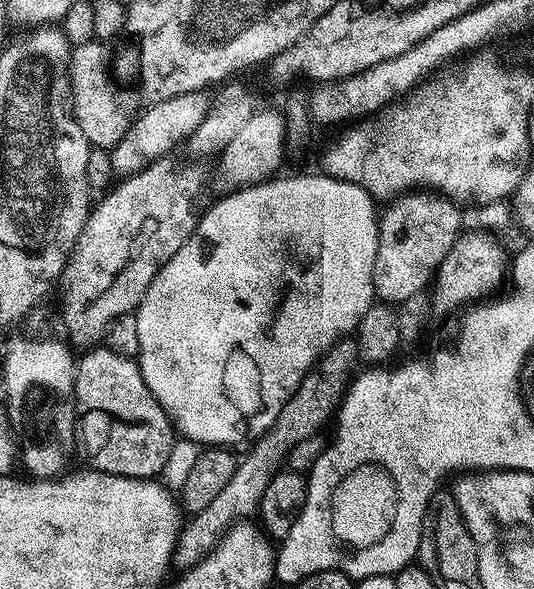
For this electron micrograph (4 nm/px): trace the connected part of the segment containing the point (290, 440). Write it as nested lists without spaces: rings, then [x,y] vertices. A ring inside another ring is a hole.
[[[343,338],[336,342],[323,355],[323,357],[312,367],[310,373],[308,373],[302,380],[302,384],[298,386],[295,392],[292,394],[290,400],[283,405],[282,411],[275,417],[274,424],[264,434],[261,434],[259,438],[255,439],[255,442],[251,445],[252,450],[239,461],[239,466],[234,472],[228,485],[224,487],[219,496],[213,500],[208,508],[195,513],[188,521],[183,525],[180,532],[180,539],[176,542],[176,550],[173,554],[173,565],[180,569],[185,570],[191,566],[196,566],[197,563],[204,558],[204,556],[212,549],[213,546],[219,542],[219,537],[223,534],[233,522],[248,518],[261,507],[261,501],[270,483],[272,483],[273,476],[278,473],[278,469],[281,464],[287,459],[292,448],[306,440],[306,438],[312,437],[321,433],[324,430],[326,422],[335,415],[335,412],[339,409],[340,403],[343,402],[343,397],[347,394],[348,388],[351,385],[351,380],[354,376],[356,368],[354,368],[355,362],[359,361],[359,354],[357,352],[357,346],[353,339]]]

